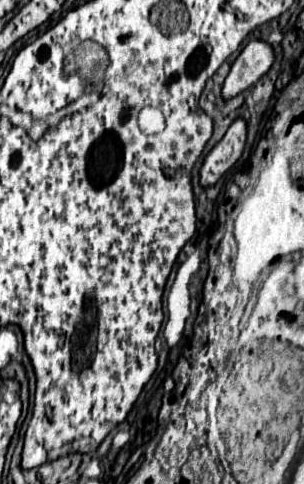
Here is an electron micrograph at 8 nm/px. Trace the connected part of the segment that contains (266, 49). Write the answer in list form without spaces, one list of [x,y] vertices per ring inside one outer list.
[[[250,41],[242,55],[231,66],[228,76],[225,78],[221,96],[224,100],[232,99],[252,87],[272,65],[274,51],[264,41]]]

